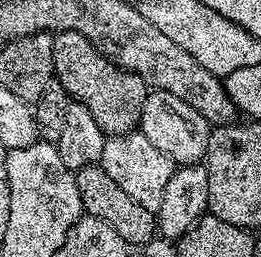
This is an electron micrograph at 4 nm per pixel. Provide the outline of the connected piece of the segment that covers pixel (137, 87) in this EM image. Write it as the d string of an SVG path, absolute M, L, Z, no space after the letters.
M60 31L53 41L54 78L74 102L85 105L104 136L127 135L139 126L143 102L149 88L137 73L129 73L105 58L80 31Z

